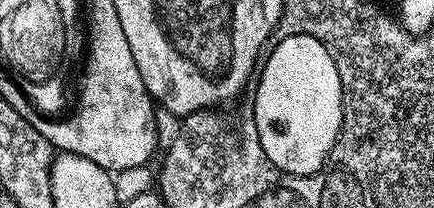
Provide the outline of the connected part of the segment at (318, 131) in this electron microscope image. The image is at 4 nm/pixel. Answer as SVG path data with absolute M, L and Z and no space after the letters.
M288 34L266 55L251 117L268 160L290 176L309 176L326 165L343 126L343 85L336 62L316 37Z

